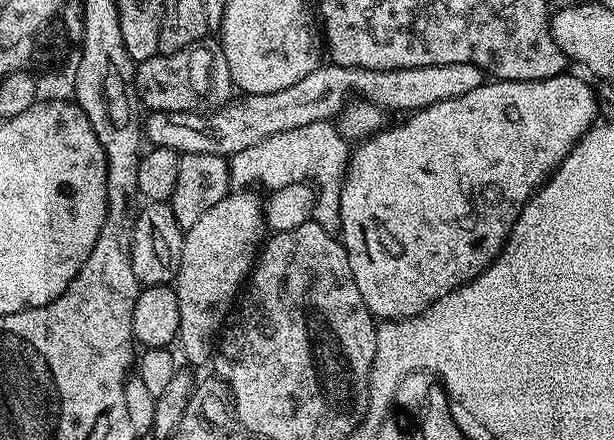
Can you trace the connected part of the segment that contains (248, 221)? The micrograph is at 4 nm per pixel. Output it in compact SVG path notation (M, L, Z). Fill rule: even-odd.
M245 189L234 190L225 195L219 205L211 205L211 209L207 209L207 213L203 213L203 217L199 217L199 221L195 221L195 225L184 232L185 244L175 280L179 301L179 333L176 342L181 343L186 361L194 363L189 364L194 368L214 358L214 340L230 318L235 300L252 272L266 238L263 199L253 194L257 193Z

